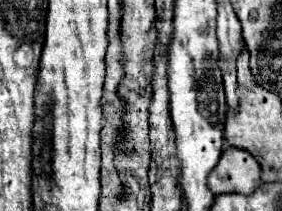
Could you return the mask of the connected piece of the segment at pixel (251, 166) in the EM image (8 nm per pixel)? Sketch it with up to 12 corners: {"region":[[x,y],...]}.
{"region":[[223,145],[209,175],[215,195],[251,195],[261,167],[243,149]]}

